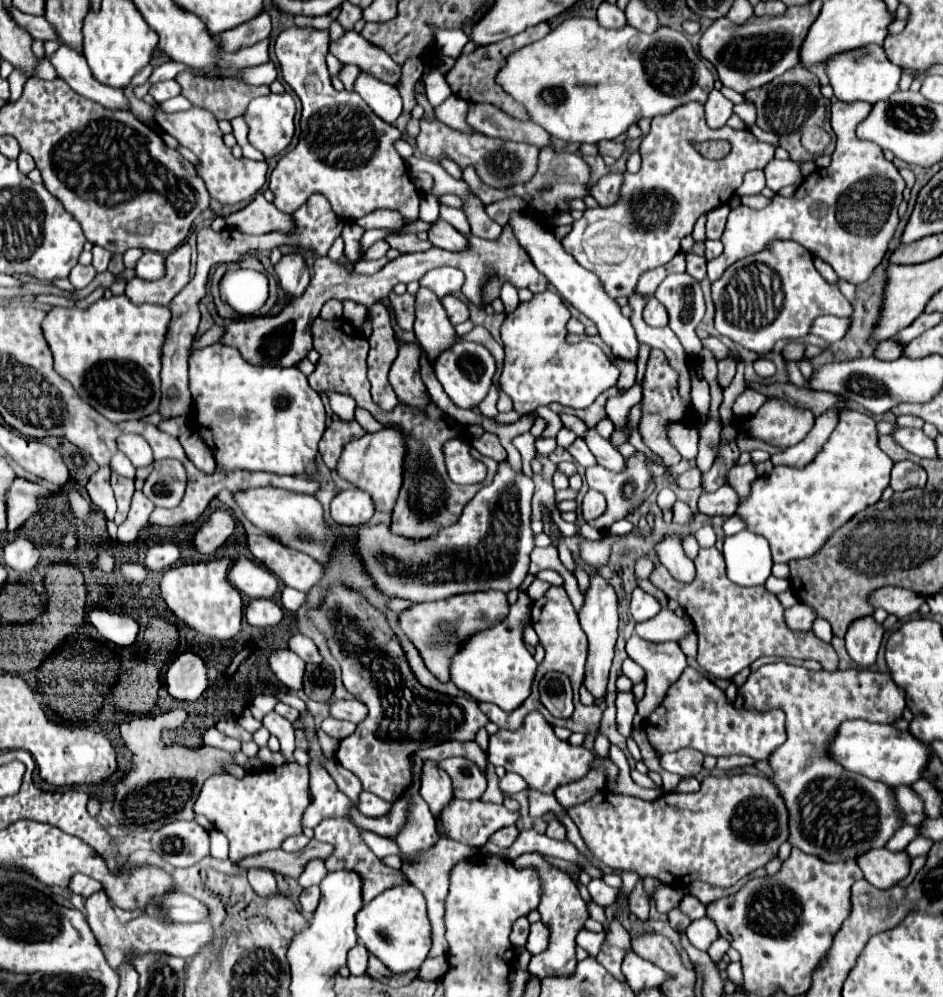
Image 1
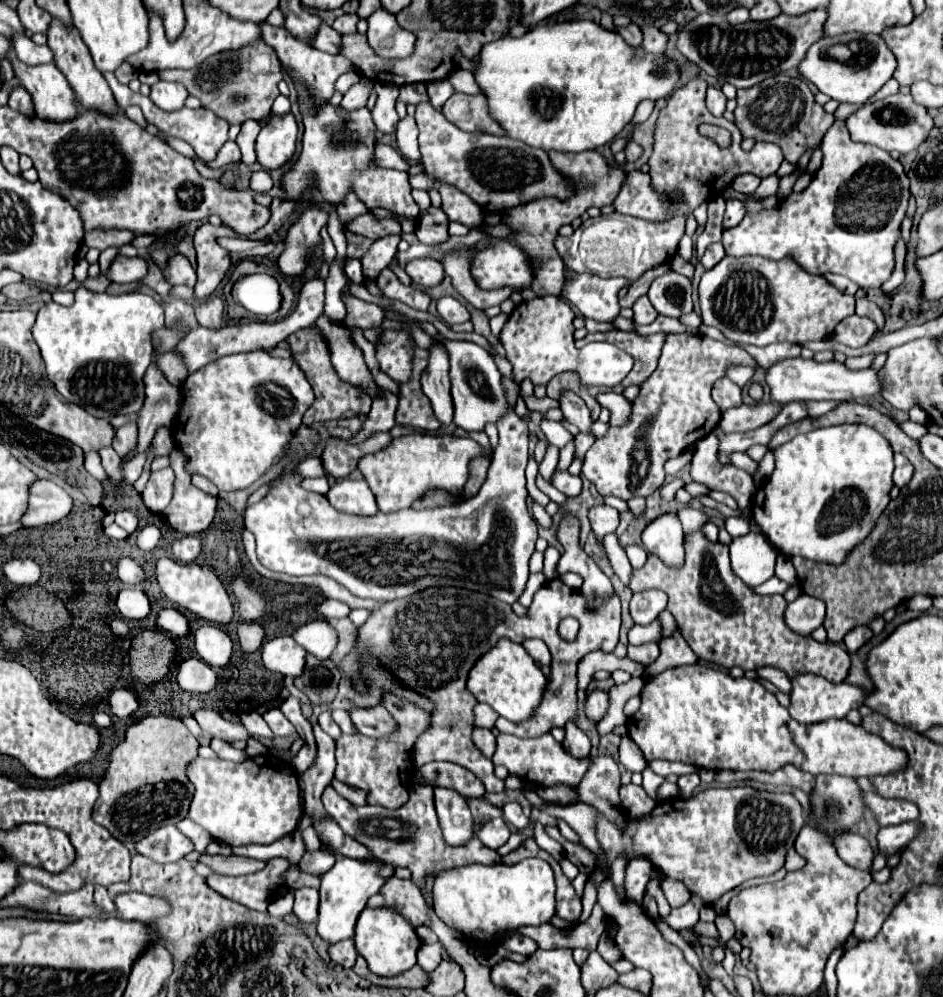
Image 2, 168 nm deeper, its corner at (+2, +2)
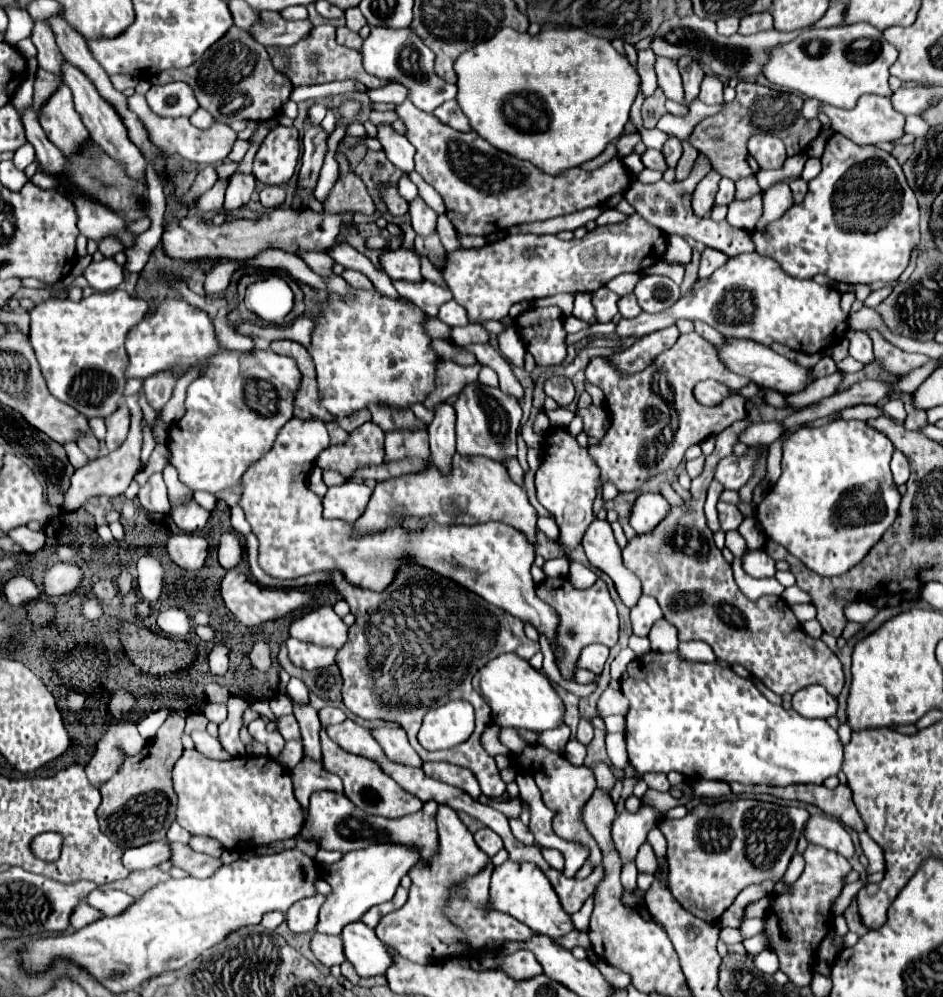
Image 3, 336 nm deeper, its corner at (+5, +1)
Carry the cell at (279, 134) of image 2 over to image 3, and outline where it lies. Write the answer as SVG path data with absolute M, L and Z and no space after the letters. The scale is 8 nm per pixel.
M276 127L264 137L254 157L256 179L264 185L284 185L294 175L298 155L298 131L294 127Z

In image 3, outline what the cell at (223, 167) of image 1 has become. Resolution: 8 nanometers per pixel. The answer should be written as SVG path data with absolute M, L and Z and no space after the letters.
M134 93L132 97L128 97L128 105L130 109L134 109L134 113L138 113L138 117L142 117L142 123L146 125L146 129L150 129L150 139L156 143L156 145L162 145L162 149L166 149L166 153L178 153L182 155L184 159L188 161L194 161L194 163L206 163L206 165L214 165L222 159L228 157L228 153L232 151L234 147L234 141L238 139L238 135L228 127L228 125L222 125L222 123L214 123L208 131L202 131L202 129L196 129L188 119L180 117L180 119L164 119L164 117L154 117L154 113L150 113L150 107L146 105L146 99L144 95L138 95Z

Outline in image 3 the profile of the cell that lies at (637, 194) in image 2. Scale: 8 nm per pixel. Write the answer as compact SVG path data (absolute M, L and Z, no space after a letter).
M700 153L700 157L696 159L696 165L690 173L688 179L684 181L678 181L678 183L666 183L666 181L658 181L654 185L644 185L640 181L634 181L630 185L630 189L624 193L624 199L646 219L650 221L654 227L658 227L660 231L664 231L666 235L670 233L678 233L682 237L692 237L694 241L710 247L710 249L716 249L716 251L722 251L726 253L728 257L736 257L740 253L752 253L754 251L754 241L752 241L752 233L750 231L744 231L744 229L734 229L732 225L728 225L726 221L720 221L720 223L714 223L710 217L696 217L692 213L692 191L696 189L698 181L712 169L710 165L710 159L706 155Z

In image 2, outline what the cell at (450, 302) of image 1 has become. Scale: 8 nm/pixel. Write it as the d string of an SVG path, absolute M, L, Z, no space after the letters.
M443 296L437 300L437 312L439 316L449 324L461 324L461 322L467 322L469 320L469 310L465 308L463 302L459 302L457 298L453 296Z

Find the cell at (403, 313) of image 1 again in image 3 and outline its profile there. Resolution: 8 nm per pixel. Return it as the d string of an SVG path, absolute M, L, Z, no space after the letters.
M420 279L420 281L394 281L394 287L398 291L398 295L414 301L416 305L420 305L420 309L430 315L436 317L438 309L442 303L452 299L452 293L448 287L436 285L428 279Z

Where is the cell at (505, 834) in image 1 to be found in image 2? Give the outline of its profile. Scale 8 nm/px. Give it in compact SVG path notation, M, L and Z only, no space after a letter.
M495 818L495 820L487 822L487 824L479 830L479 834L477 834L477 838L479 838L485 846L489 846L489 848L493 848L493 850L497 850L499 846L503 846L503 844L509 840L509 836L511 836L511 830L509 830L509 826L505 824L503 818Z

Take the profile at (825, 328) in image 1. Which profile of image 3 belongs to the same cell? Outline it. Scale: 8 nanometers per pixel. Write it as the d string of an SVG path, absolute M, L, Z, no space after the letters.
M848 329L846 333L846 339L850 341L850 355L854 359L858 359L860 363L868 365L874 361L874 353L872 353L872 345L870 345L870 337L862 331L854 331L854 329Z

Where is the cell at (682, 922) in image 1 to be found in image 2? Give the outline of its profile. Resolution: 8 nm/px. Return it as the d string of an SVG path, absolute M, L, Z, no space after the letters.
M698 921L693 930L698 934L709 936L716 940L719 939L719 932L714 922Z

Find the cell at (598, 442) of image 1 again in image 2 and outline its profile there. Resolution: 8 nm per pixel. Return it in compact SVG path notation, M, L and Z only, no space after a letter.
M565 392L559 402L561 402L561 412L563 412L565 420L567 420L569 424L577 426L579 432L591 434L591 424L593 424L593 420L591 420L591 414L589 414L585 402L583 402L577 394L573 394L573 392Z

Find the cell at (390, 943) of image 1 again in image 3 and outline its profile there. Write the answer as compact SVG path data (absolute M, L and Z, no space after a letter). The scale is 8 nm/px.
M354 921L342 929L342 943L346 961L354 965L358 975L384 975L384 971L390 967L386 945L376 937L374 929L366 927L362 921Z

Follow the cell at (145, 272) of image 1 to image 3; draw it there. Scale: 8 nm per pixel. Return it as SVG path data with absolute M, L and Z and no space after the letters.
M114 259L92 261L84 271L82 277L94 291L110 291L122 283L124 267L120 267Z

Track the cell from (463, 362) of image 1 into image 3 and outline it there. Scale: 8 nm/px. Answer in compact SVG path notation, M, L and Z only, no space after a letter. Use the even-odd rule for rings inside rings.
M474 383L460 393L458 401L454 403L454 409L456 409L456 439L458 439L456 451L462 457L484 455L502 465L506 459L516 457L516 431L522 419L522 409L516 397L506 395L500 389L482 387L480 383ZM476 385L478 385L478 395L476 395Z

